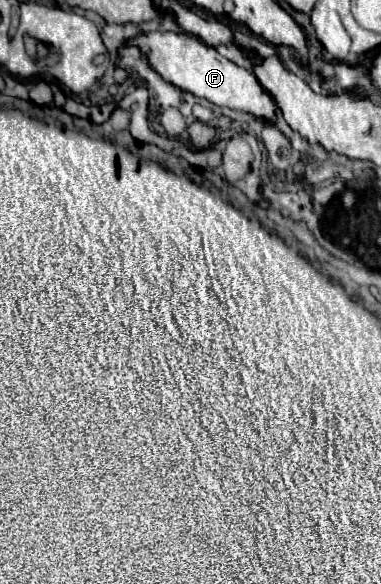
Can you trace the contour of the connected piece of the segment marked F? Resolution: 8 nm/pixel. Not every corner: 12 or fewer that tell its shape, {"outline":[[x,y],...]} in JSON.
{"outline":[[185,32],[123,40],[161,78],[221,108],[275,120],[253,72]]}

